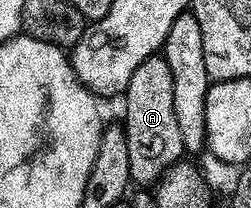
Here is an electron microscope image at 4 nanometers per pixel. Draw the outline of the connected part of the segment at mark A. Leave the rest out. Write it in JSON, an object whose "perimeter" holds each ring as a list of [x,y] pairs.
{"perimeter":[[[164,56],[148,57],[146,61],[139,63],[139,67],[135,67],[135,75],[131,75],[131,83],[125,88],[123,100],[129,179],[134,186],[149,187],[160,181],[164,173],[170,172],[176,166],[173,164],[180,159],[181,153],[186,152],[185,141],[175,119],[171,69],[167,67]]]}

